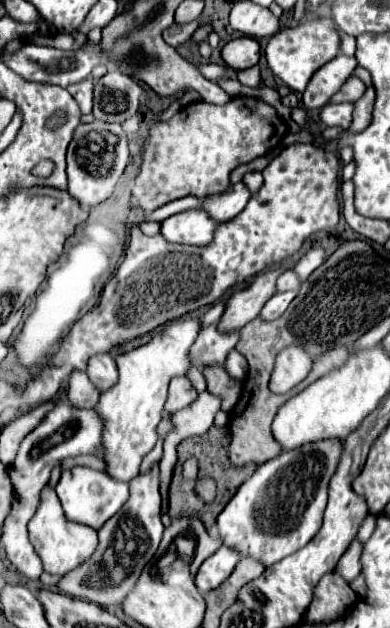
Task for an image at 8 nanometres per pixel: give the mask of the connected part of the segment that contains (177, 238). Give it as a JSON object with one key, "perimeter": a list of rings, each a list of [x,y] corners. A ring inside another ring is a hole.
{"perimeter":[[[191,209],[161,221],[161,235],[169,243],[205,247],[213,241],[219,225],[221,221],[203,213],[203,209]]]}

